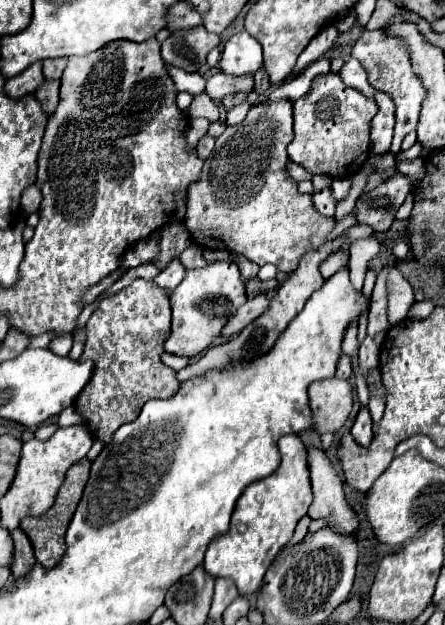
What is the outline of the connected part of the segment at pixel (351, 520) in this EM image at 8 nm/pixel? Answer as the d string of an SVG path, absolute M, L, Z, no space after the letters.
M308 446L306 450L308 450L312 494L314 494L314 502L308 514L312 518L326 518L328 526L336 528L338 532L356 534L358 518L344 500L344 488L338 476L338 466L330 460L326 450L314 446Z

